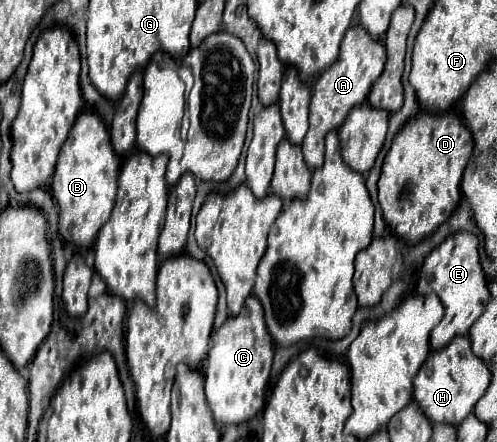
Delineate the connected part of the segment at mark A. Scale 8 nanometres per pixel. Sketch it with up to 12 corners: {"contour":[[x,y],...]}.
{"contour":[[349,27],[339,61],[313,85],[303,157],[323,165],[325,135],[367,101],[383,43]]}

